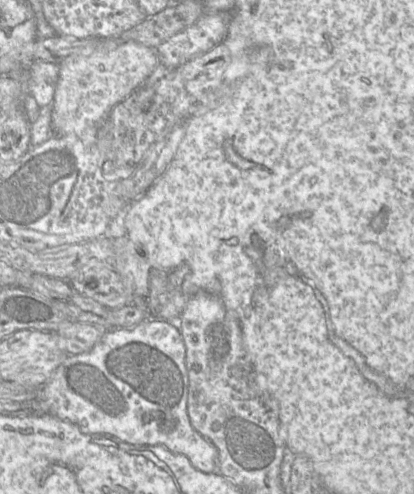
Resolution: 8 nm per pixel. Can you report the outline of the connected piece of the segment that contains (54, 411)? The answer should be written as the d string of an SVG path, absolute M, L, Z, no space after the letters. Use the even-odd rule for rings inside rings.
M153 318L134 327L104 331L91 350L67 355L37 390L38 398L33 400L45 403L48 415L76 425L85 434L108 436L132 445L165 447L184 455L203 473L217 472L216 447L194 429L188 416L186 348L179 329L171 321Z

